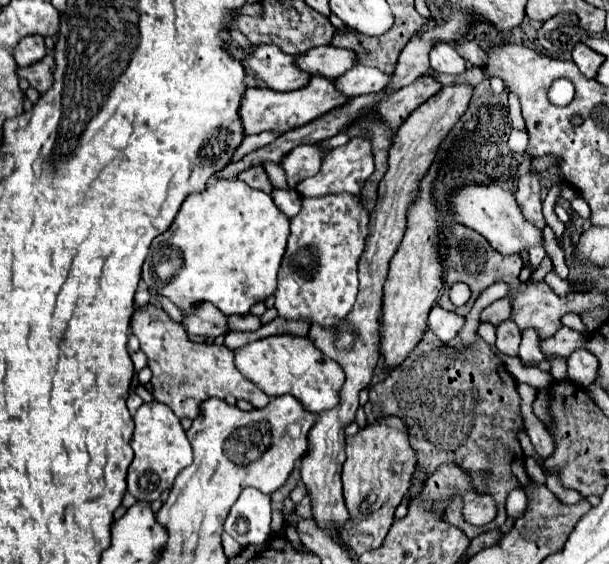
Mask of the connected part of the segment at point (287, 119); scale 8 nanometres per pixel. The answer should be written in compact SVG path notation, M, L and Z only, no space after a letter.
M311 76L309 84L305 88L293 90L293 92L275 92L269 88L249 88L245 92L245 96L241 98L241 124L245 128L245 136L251 134L261 134L265 130L273 130L273 132L287 132L299 126L309 124L311 120L323 116L325 112L345 104L349 98L339 94L333 86L333 80L323 78L323 76Z

